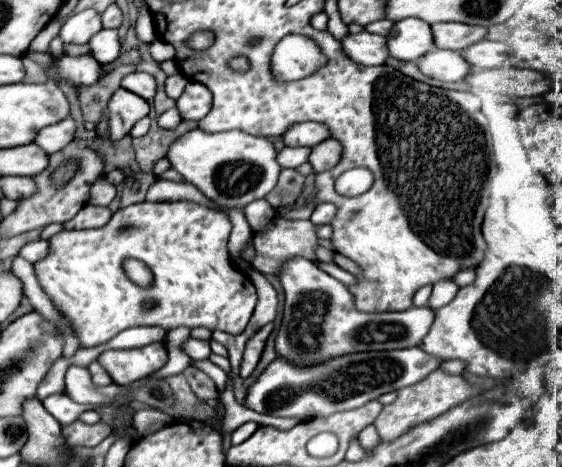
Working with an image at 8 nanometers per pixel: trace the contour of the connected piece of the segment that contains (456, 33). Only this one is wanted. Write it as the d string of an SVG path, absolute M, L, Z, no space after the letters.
M440 22L432 26L432 32L434 32L434 44L438 48L464 50L470 44L484 40L488 28L478 28L462 22Z

